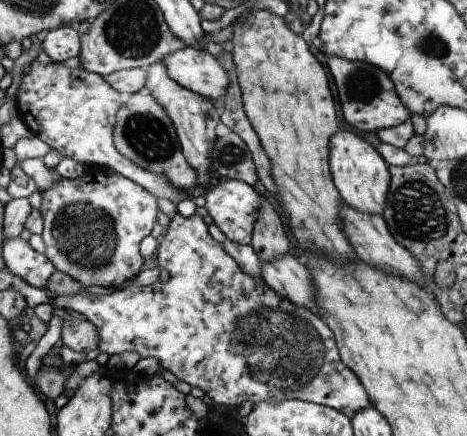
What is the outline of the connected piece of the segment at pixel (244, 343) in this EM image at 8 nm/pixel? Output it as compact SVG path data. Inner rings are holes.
M178 213L171 219L170 226L160 231L158 236L159 243L154 255L157 256L159 266L164 267L164 269L168 271L168 281L158 281L149 286L132 284L121 290L101 290L90 294L80 293L71 296L57 296L52 298L51 306L54 309L59 307L65 308L73 314L86 318L97 327L99 331L97 348L100 349L102 356L109 357L112 354L124 353L124 351L136 351L142 358L154 357L154 359L158 359L162 369L171 371L176 375L178 380L186 381L191 387L199 387L202 389L208 402L214 401L218 403L218 405L230 405L232 408L240 406L244 401L252 401L252 403L255 404L261 401L281 402L282 400L302 400L304 402L314 402L315 404L330 406L332 409L338 410L340 413L346 414L346 417L352 419L358 412L372 406L365 386L362 385L357 374L342 361L335 333L330 329L330 326L326 325L326 322L320 315L302 306L294 305L294 302L278 295L262 278L253 278L247 274L245 270L238 265L236 259L223 248L223 245L210 236L206 219L197 214L184 217Z

